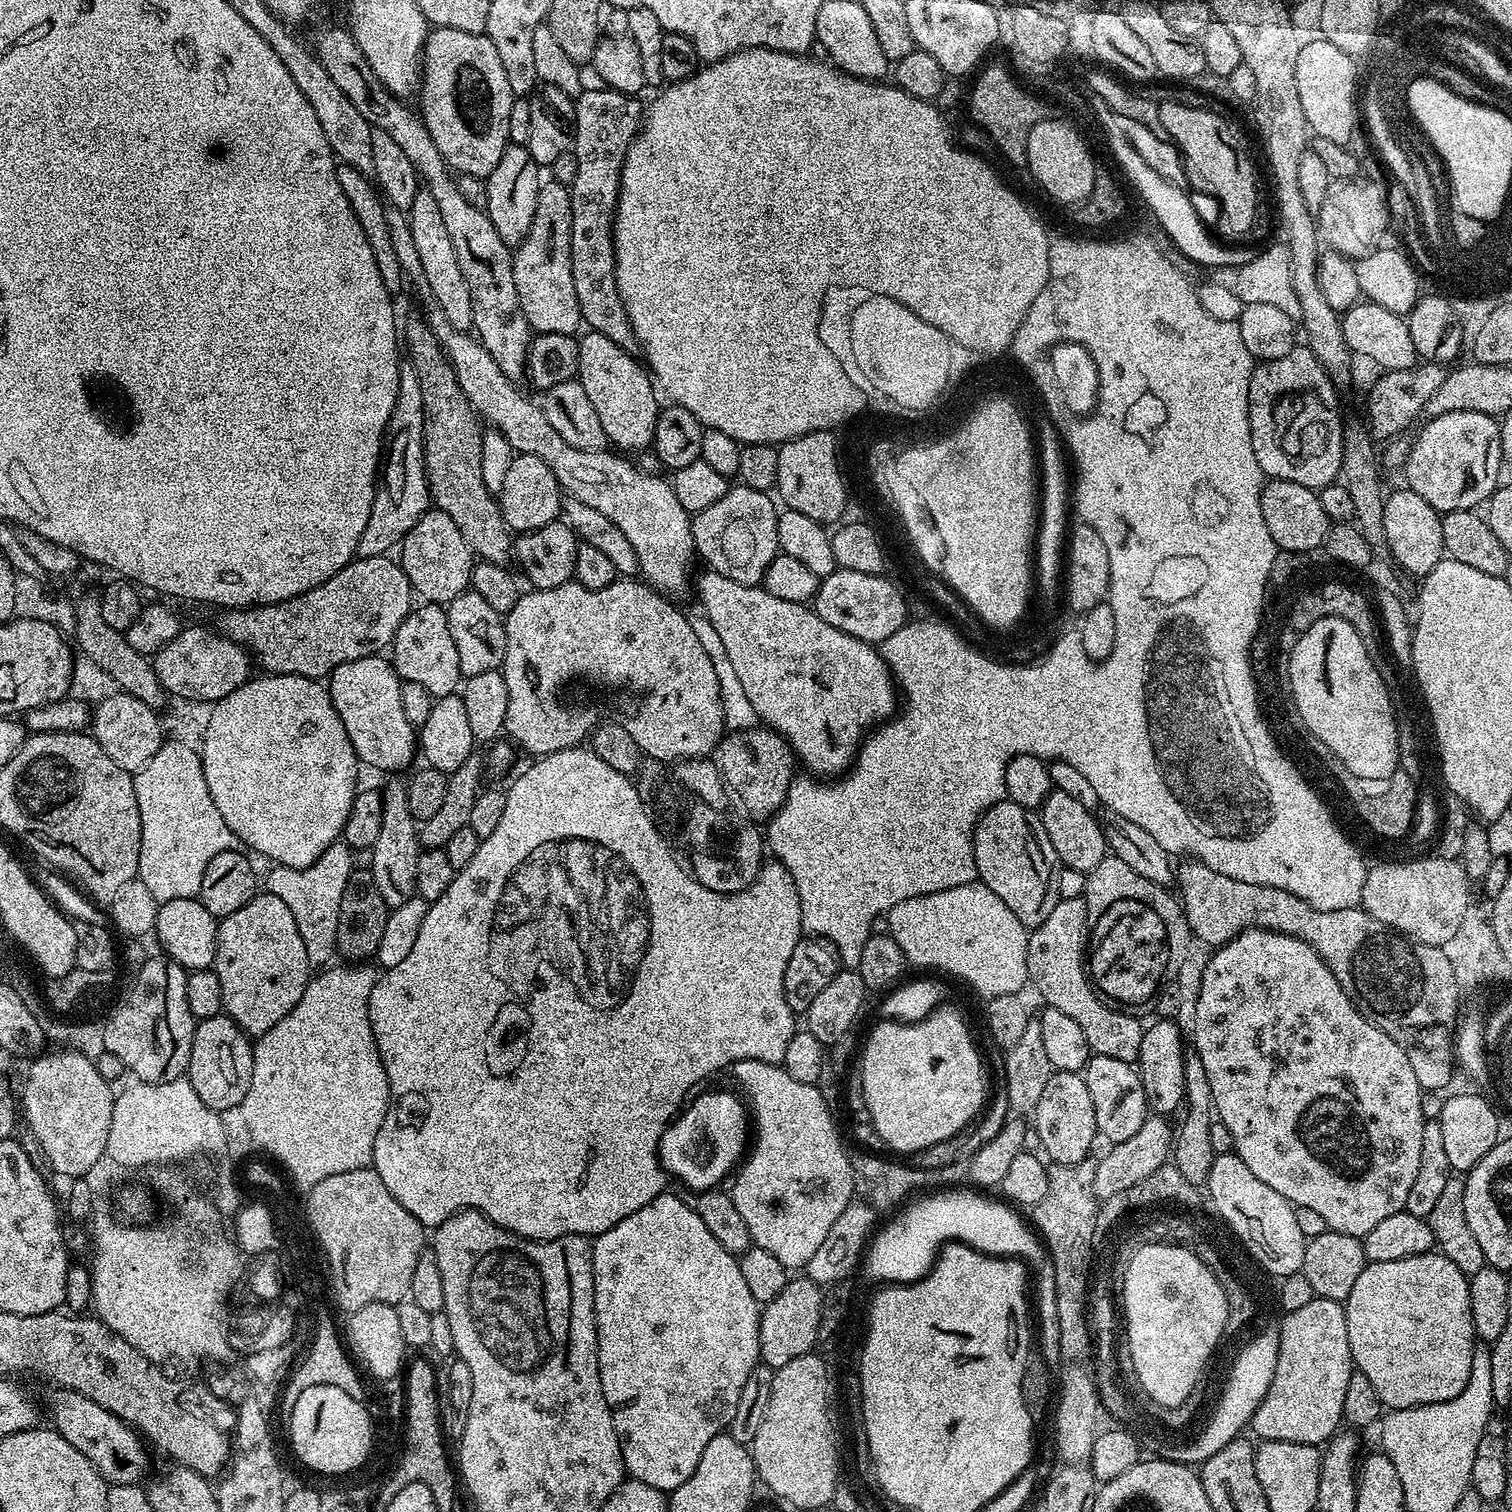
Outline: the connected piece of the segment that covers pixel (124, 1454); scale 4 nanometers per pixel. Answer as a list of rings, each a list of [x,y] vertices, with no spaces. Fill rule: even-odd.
[[[69,1388],[56,1390],[48,1400],[48,1408],[52,1411],[50,1424],[54,1431],[66,1438],[74,1450],[81,1452],[109,1485],[139,1485],[136,1483],[148,1472],[148,1452],[144,1449],[145,1441],[141,1433],[133,1425],[119,1420],[110,1410],[98,1406],[98,1402],[72,1392]]]

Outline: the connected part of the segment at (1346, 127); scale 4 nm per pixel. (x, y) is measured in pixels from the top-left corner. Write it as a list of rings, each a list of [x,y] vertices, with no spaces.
[[[1322,38],[1301,43],[1298,54],[1298,98],[1302,101],[1302,114],[1306,114],[1309,129],[1327,141],[1347,145],[1356,132],[1358,120],[1358,88],[1356,92],[1357,61],[1350,54],[1330,46]]]

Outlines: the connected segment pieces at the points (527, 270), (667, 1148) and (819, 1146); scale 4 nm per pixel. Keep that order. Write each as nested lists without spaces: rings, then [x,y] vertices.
[[[549,179],[547,182],[541,183],[540,189],[538,190],[538,206],[534,210],[534,222],[530,222],[530,234],[526,234],[526,238],[520,245],[515,249],[512,265],[514,266],[514,287],[518,289],[518,302],[522,306],[522,314],[526,314],[526,322],[532,327],[533,333],[539,334],[545,332],[546,334],[566,334],[567,336],[573,335],[577,330],[576,327],[581,327],[582,321],[580,319],[580,311],[578,310],[578,294],[574,294],[574,274],[570,270],[570,218],[572,217],[572,207],[570,206],[570,198],[572,197],[569,185],[559,184],[557,180]]]
[[[714,1090],[696,1097],[669,1125],[659,1142],[660,1164],[691,1191],[711,1191],[735,1169],[743,1157],[746,1130],[750,1128],[747,1107],[730,1092]]]
[[[743,1060],[733,1064],[731,1065],[730,1072],[736,1075],[736,1080],[742,1087],[748,1088],[748,1096],[752,1099],[752,1104],[750,1102],[751,1111],[753,1113],[756,1111],[756,1120],[754,1116],[756,1145],[753,1146],[752,1153],[750,1153],[750,1148],[746,1159],[739,1165],[738,1171],[735,1173],[735,1176],[737,1175],[736,1181],[733,1182],[732,1188],[730,1187],[732,1201],[734,1206],[738,1206],[738,1214],[742,1214],[746,1227],[750,1229],[752,1243],[755,1247],[774,1254],[774,1258],[778,1258],[778,1262],[782,1262],[784,1268],[789,1270],[795,1270],[795,1268],[803,1269],[810,1262],[810,1258],[814,1258],[815,1252],[818,1251],[818,1246],[822,1246],[822,1242],[826,1239],[826,1234],[830,1234],[830,1226],[834,1226],[834,1221],[840,1217],[842,1210],[846,1210],[846,1206],[852,1203],[854,1199],[856,1187],[854,1186],[852,1156],[850,1152],[844,1149],[844,1144],[840,1141],[840,1132],[836,1129],[836,1120],[832,1117],[832,1112],[828,1109],[828,1104],[824,1101],[823,1094],[819,1092],[821,1089],[817,1085],[798,1082],[798,1078],[790,1078],[787,1070],[779,1064],[767,1064],[757,1060]]]

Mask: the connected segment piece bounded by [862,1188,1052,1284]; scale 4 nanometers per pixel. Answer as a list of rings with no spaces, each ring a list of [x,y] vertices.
[[[946,1188],[923,1195],[926,1196],[916,1202],[911,1201],[905,1205],[898,1216],[894,1217],[886,1226],[881,1225],[873,1238],[869,1241],[862,1258],[862,1272],[865,1276],[877,1284],[912,1283],[920,1280],[935,1264],[940,1249],[949,1242],[961,1242],[969,1248],[977,1249],[991,1256],[1001,1258],[1019,1258],[1030,1264],[1033,1269],[1039,1270],[1042,1266],[1052,1266],[1051,1253],[1041,1237],[1014,1212],[1016,1211],[1005,1201],[996,1202],[982,1194],[972,1190],[950,1190]]]

